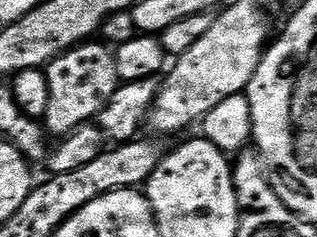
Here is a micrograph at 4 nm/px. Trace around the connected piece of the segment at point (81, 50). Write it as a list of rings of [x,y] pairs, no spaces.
[[[89,40],[82,46],[75,46],[72,50],[59,54],[48,63],[46,73],[50,84],[50,104],[46,104],[42,126],[49,135],[56,134],[55,136],[70,135],[80,126],[99,119],[110,96],[114,96],[116,89],[122,85],[115,53],[100,40]]]

